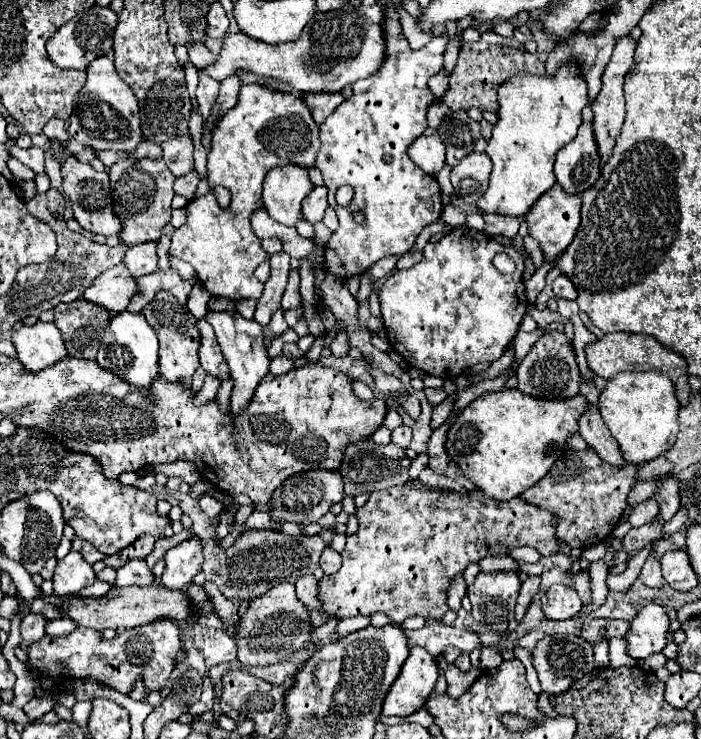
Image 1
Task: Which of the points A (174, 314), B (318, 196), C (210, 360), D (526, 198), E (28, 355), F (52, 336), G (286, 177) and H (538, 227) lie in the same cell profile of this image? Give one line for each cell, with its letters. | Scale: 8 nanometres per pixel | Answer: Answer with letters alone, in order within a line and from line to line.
A
B
C
D
E F
G
H

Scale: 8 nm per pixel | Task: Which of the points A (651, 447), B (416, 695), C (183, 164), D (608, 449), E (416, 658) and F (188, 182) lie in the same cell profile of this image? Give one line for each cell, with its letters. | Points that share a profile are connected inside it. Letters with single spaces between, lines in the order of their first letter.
A
B E
C
D
F

